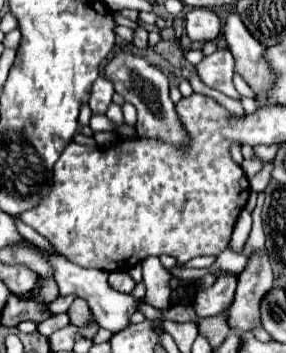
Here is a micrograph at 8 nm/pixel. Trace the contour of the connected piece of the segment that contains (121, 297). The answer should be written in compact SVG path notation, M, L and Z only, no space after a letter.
M50 256L52 260L52 266L56 270L54 274L54 280L58 284L58 290L60 290L60 296L68 296L68 294L74 294L78 298L84 298L90 308L94 310L94 316L98 320L98 324L106 330L112 330L112 332L120 332L124 330L128 324L130 324L130 314L136 312L136 304L140 304L142 300L136 300L132 294L122 294L122 292L116 292L110 284L108 284L108 272L102 272L102 270L92 270L92 268L80 268L72 262L68 262L64 256Z

